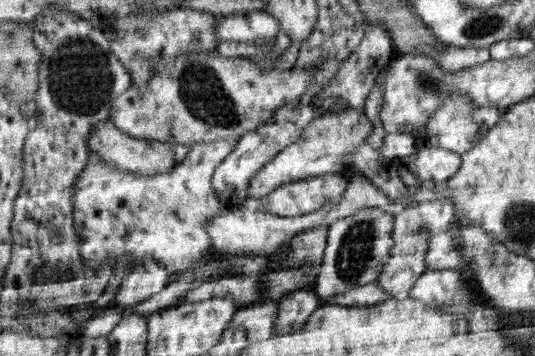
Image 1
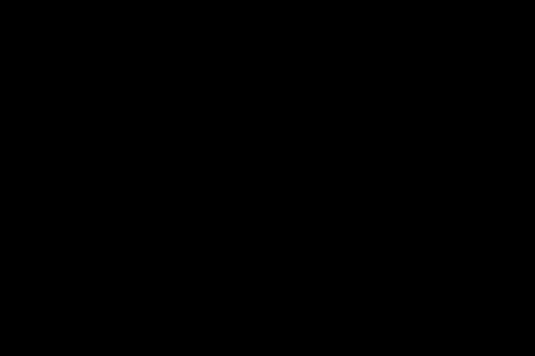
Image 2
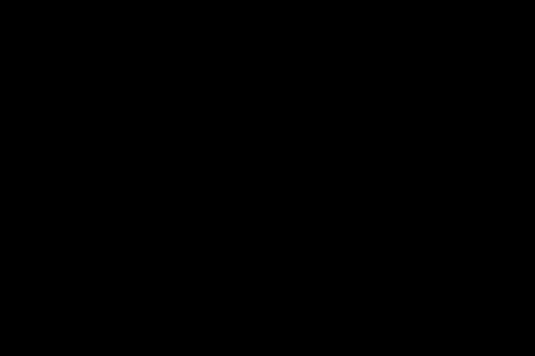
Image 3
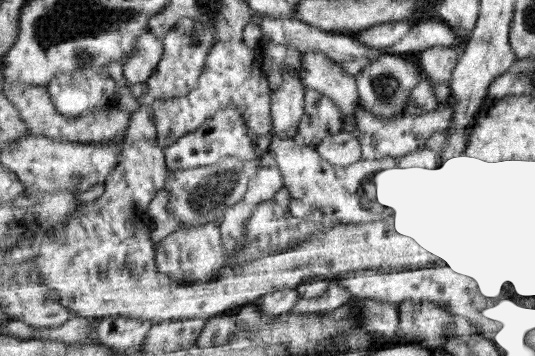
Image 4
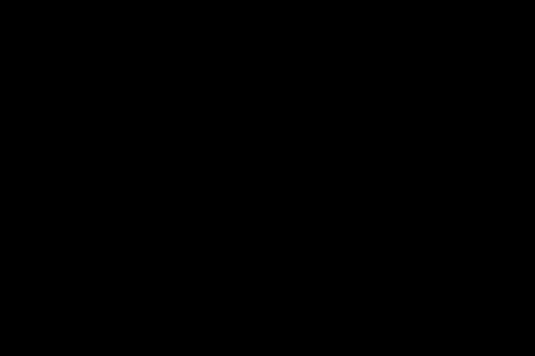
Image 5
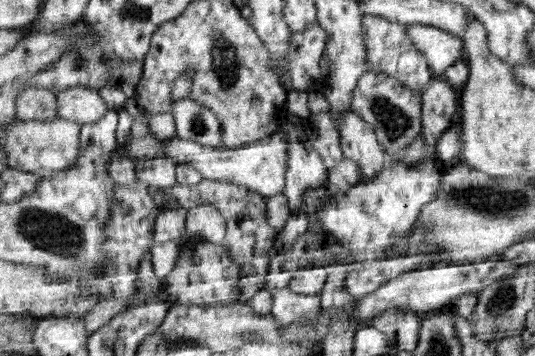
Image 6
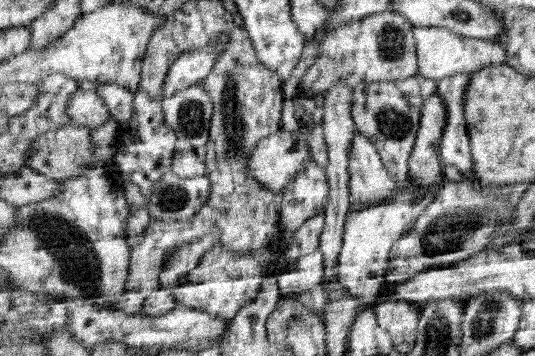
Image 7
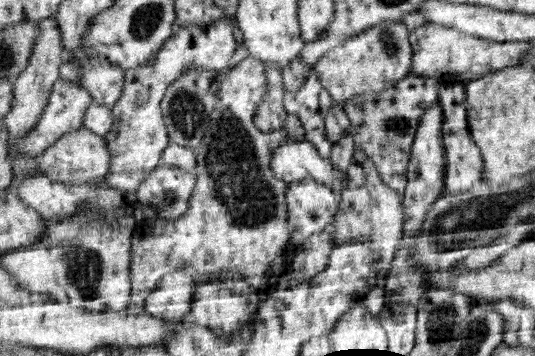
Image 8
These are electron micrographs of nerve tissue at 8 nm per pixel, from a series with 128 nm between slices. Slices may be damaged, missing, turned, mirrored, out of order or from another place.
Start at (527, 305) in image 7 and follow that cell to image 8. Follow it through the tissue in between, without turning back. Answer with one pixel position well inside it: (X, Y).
(522, 328)

